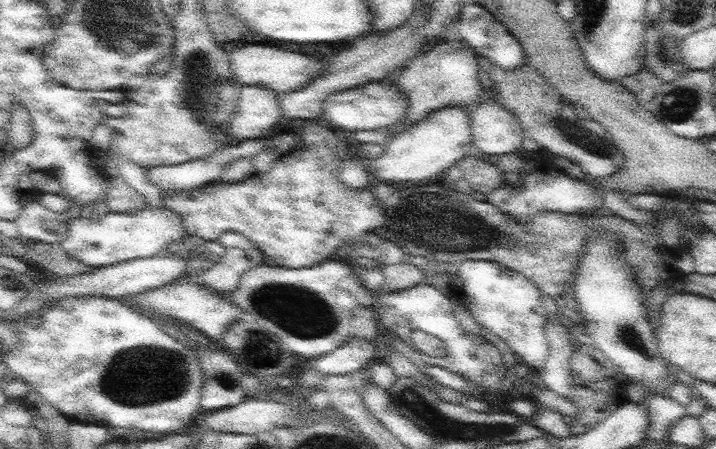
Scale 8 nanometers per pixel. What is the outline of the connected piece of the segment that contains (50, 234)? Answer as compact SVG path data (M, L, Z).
M40 200L27 202L15 223L20 238L35 242L61 244L69 233L69 222L62 213L50 210Z

